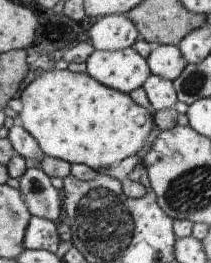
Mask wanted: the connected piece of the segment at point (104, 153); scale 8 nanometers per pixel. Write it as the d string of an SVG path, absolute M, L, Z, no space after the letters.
M43 71L27 85L20 99L23 108L16 121L37 140L45 155L71 164L85 163L95 170L137 155L155 127L151 109L135 103L129 94L99 83L87 72Z

